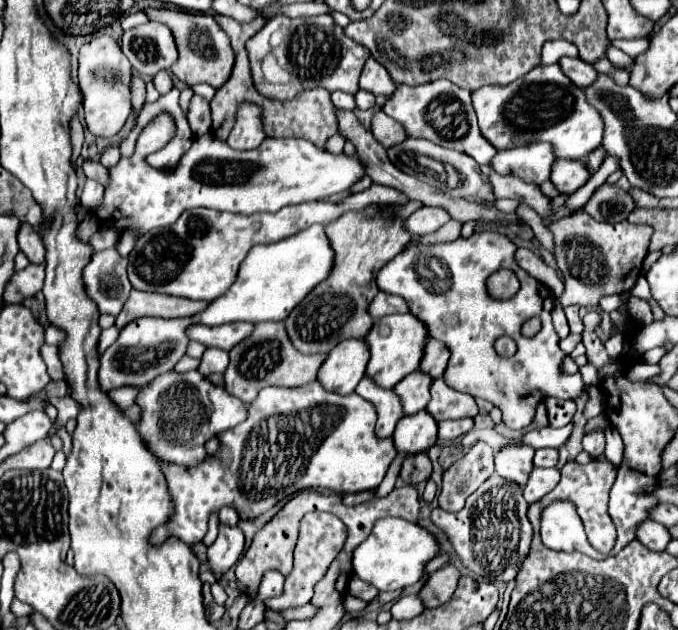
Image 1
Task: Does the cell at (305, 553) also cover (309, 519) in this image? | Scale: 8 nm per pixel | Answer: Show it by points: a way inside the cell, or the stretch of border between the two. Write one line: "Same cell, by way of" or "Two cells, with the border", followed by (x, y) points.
Same cell, by way of (314, 538)

